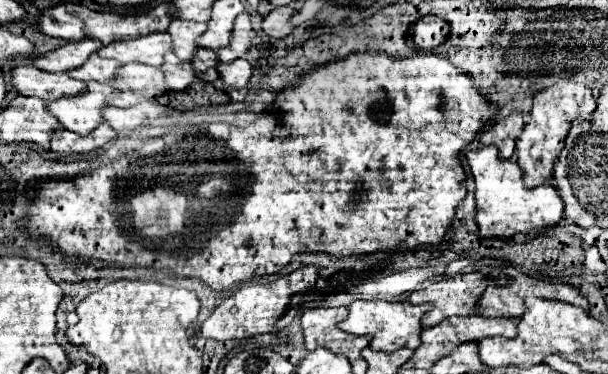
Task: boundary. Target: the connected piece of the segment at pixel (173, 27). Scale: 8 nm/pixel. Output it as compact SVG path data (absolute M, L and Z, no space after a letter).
M174 18L168 26L168 34L172 36L172 44L174 44L174 54L180 60L190 60L194 56L196 46L196 38L206 32L206 24L198 24L198 22L188 22L188 20L178 20Z

